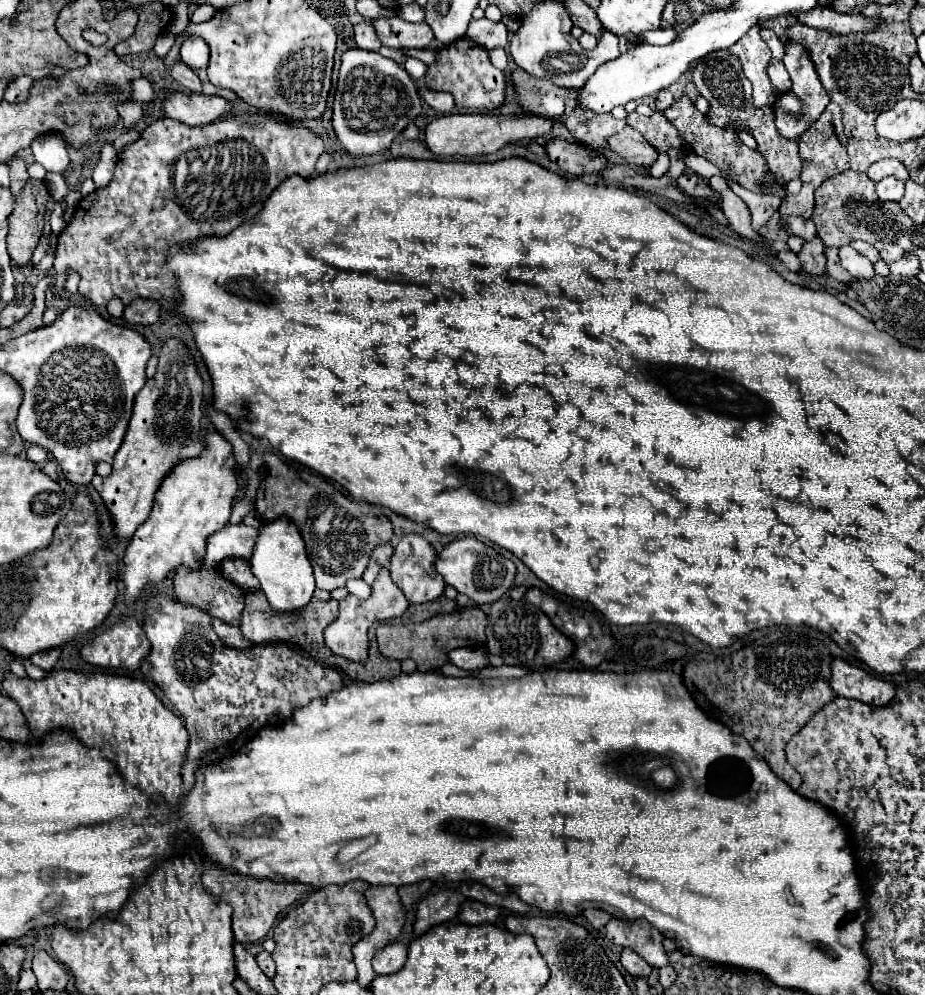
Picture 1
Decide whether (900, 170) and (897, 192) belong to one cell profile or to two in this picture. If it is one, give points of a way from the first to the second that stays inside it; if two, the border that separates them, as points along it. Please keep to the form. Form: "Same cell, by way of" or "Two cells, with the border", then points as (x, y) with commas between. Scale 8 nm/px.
Two cells, with the border (875, 183), (880, 182), (883, 178), (888, 178), (889, 176), (894, 176), (896, 179), (904, 181)

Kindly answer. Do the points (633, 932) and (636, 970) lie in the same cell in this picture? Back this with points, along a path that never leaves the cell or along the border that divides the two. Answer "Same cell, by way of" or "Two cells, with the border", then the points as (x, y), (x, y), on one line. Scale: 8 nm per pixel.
Two cells, with the border (620, 950), (627, 948), (635, 950), (635, 952), (637, 952), (637, 954), (639, 954), (641, 958), (644, 958), (654, 968)

